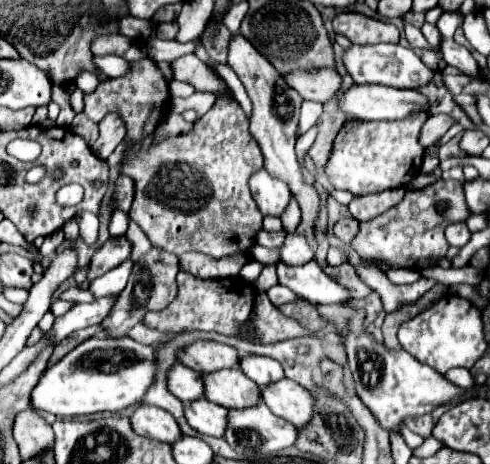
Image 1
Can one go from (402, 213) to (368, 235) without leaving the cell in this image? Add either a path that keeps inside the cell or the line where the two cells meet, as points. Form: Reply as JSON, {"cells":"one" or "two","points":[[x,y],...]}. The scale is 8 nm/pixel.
{"cells":"one","points":[[386,245]]}

